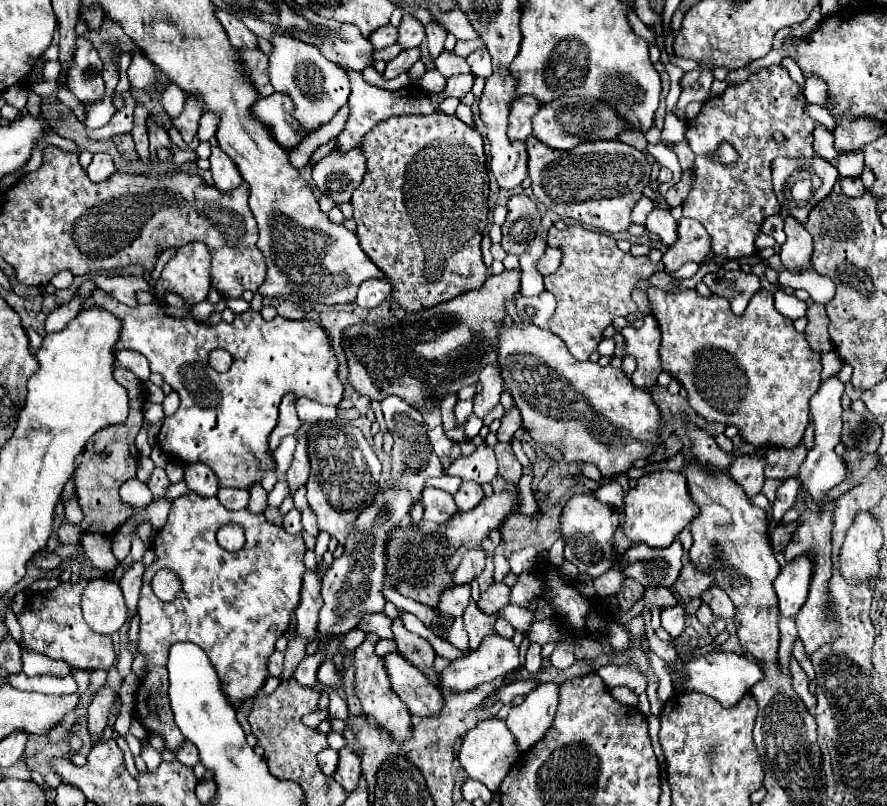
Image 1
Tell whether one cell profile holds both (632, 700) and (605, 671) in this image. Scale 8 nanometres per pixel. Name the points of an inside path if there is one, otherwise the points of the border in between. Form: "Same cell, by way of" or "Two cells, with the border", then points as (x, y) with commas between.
Two cells, with the border (610, 690), (613, 690), (618, 686), (627, 686), (628, 688), (630, 688), (630, 690), (632, 690), (632, 692), (634, 692), (634, 694), (639, 696)

